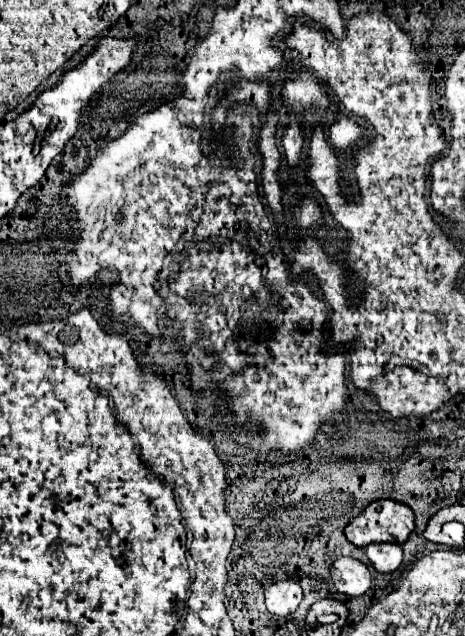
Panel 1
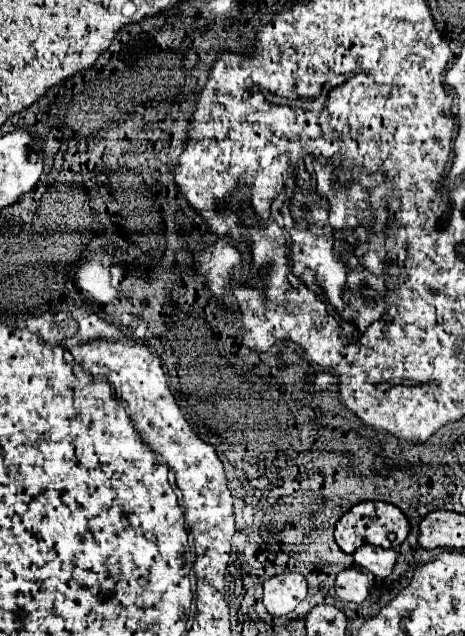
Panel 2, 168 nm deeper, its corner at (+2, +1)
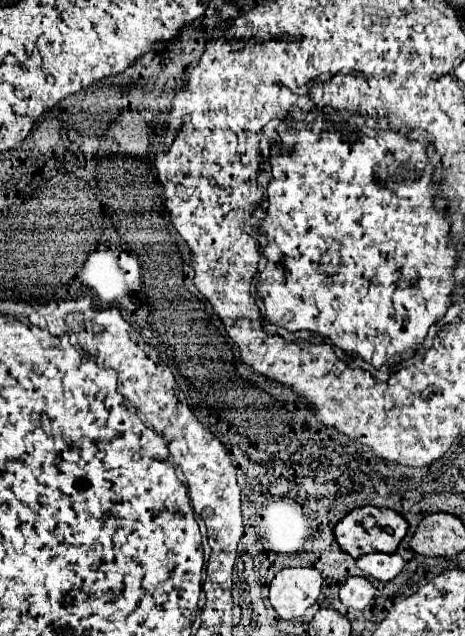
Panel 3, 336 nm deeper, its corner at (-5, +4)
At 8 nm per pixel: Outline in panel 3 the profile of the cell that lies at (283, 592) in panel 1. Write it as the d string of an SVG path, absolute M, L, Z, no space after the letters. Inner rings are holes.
M283 568L269 586L269 600L283 620L295 620L319 600L321 584L315 568Z

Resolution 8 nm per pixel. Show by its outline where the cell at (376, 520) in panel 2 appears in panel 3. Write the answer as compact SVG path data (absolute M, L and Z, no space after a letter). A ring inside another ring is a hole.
M363 506L363 508L355 508L351 510L333 530L335 534L335 542L339 544L339 548L343 548L343 552L347 552L353 558L359 558L363 554L369 552L385 552L385 554L393 554L399 546L399 542L403 540L403 536L407 534L407 520L397 514L395 510L387 510L387 508L375 508L375 506ZM391 526L393 532L387 534L383 528Z

